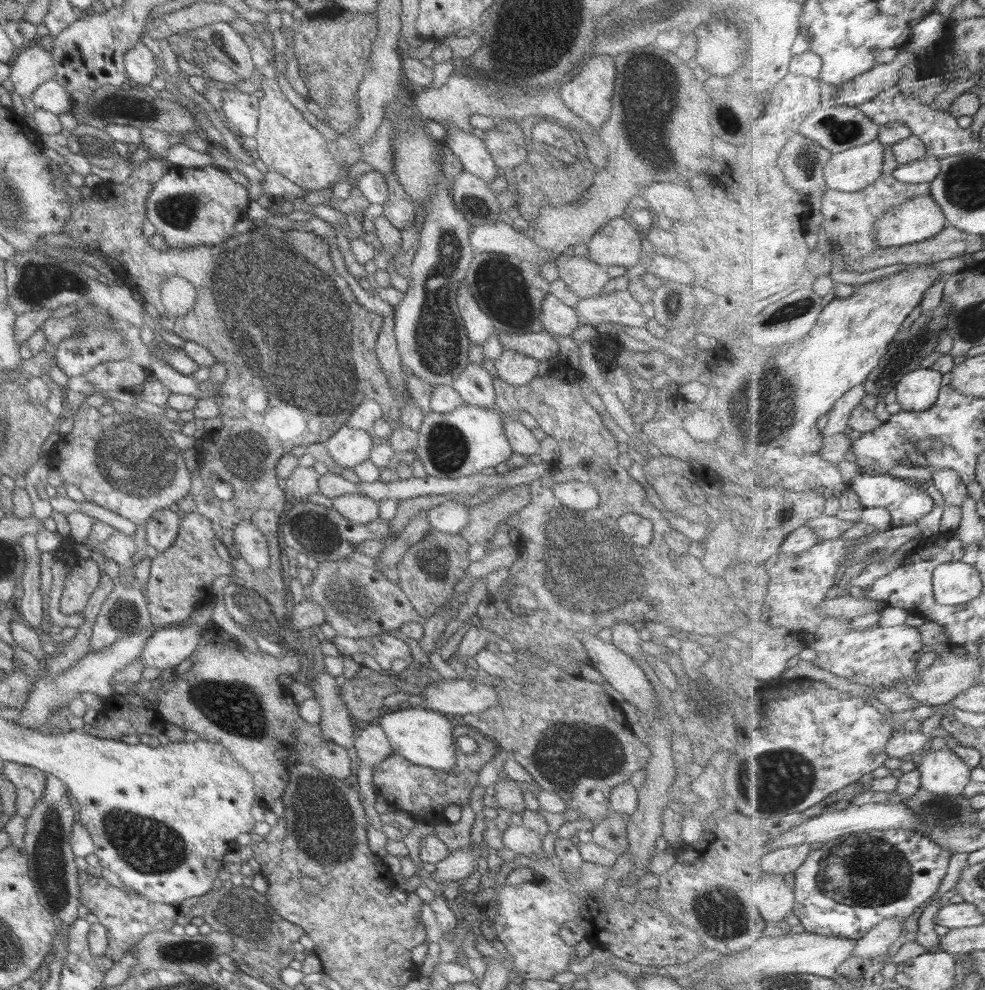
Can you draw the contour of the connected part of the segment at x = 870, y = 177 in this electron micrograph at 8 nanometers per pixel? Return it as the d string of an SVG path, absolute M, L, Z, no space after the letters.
M879 138L867 144L832 154L825 167L828 189L859 192L883 176L885 148Z

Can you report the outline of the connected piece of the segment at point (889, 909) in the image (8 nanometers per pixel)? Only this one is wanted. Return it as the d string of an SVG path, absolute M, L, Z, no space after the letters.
M911 830L844 835L813 850L795 872L794 914L807 933L859 940L888 919L906 919L929 902L949 870L951 850Z

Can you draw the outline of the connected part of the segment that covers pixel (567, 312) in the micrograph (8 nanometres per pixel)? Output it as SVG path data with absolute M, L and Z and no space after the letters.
M547 294L541 302L539 322L546 334L551 337L570 337L578 326L577 316L572 308L562 304L552 294Z

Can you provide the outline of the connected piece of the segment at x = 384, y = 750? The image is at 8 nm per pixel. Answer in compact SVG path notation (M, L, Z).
M375 721L358 726L352 743L353 755L373 772L374 768L392 752L385 733Z

